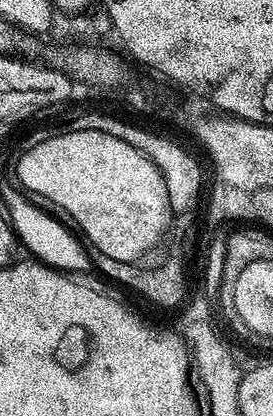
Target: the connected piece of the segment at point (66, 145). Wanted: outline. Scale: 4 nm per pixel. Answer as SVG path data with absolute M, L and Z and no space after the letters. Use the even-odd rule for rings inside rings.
M90 129L79 132L77 135L65 135L65 139L53 139L53 143L41 143L37 151L29 151L29 155L21 159L21 164L23 169L19 172L20 182L27 182L33 191L41 191L42 195L49 196L49 199L62 205L62 210L77 211L76 224L81 227L86 226L85 235L95 235L95 245L105 247L105 251L109 251L109 255L117 255L117 259L133 259L133 255L141 254L141 251L145 251L145 247L149 247L149 243L153 243L153 239L157 239L157 231L161 231L161 223L171 223L167 185L159 169L139 149L127 145L127 141L119 141L119 137L111 137L111 133L99 133ZM89 219L93 219L94 224L87 224Z

